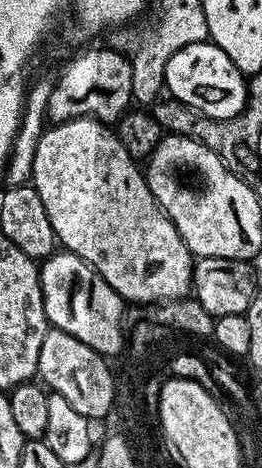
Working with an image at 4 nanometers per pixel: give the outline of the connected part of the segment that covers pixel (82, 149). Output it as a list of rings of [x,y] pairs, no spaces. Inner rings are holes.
[[[73,118],[67,122],[47,125],[43,130],[40,140],[36,144],[36,156],[32,160],[32,185],[36,192],[40,192],[40,200],[44,200],[44,208],[48,212],[48,220],[52,220],[55,239],[62,242],[69,253],[80,256],[93,266],[94,271],[105,280],[114,291],[119,294],[127,303],[142,302],[141,304],[157,304],[167,300],[182,300],[191,293],[194,281],[195,255],[184,244],[180,232],[172,224],[172,220],[167,214],[162,212],[155,202],[152,192],[146,183],[145,173],[140,169],[139,163],[131,158],[130,153],[120,144],[120,140],[111,130],[111,127],[104,122],[97,122],[94,118]]]

